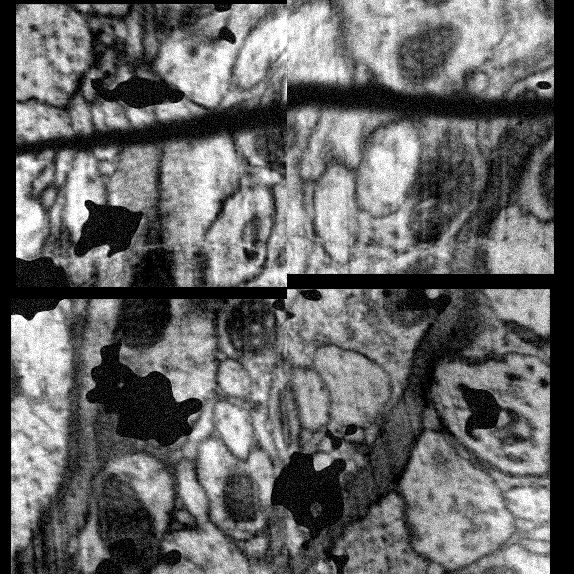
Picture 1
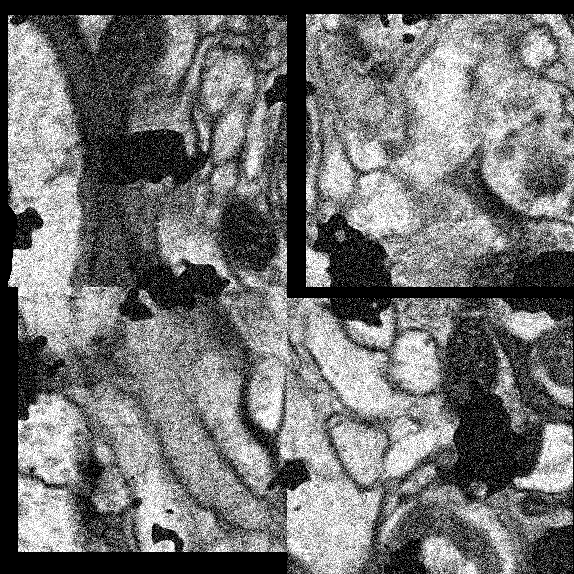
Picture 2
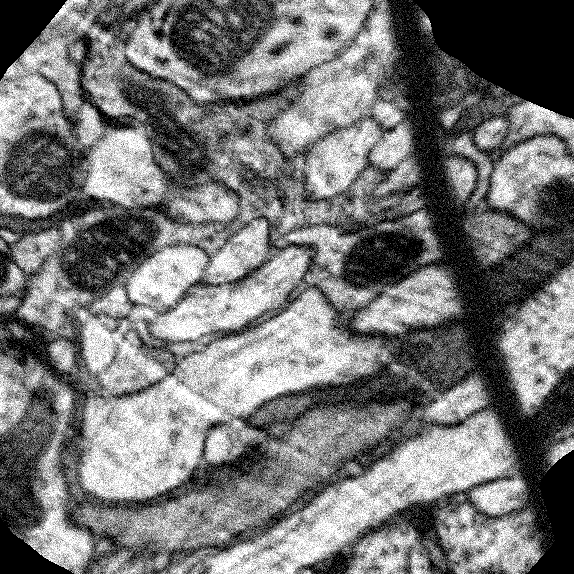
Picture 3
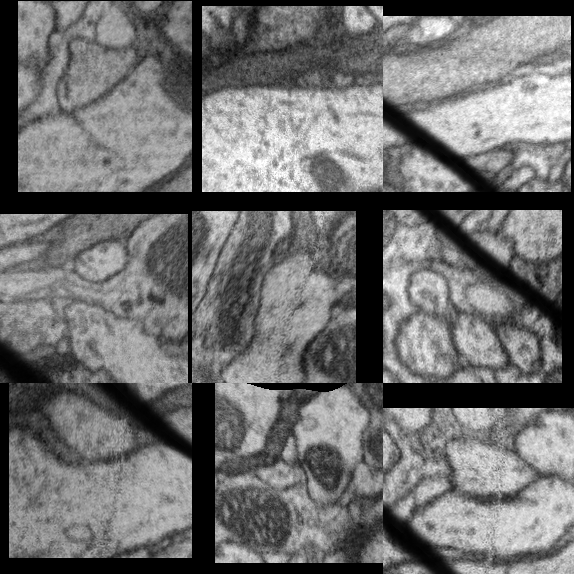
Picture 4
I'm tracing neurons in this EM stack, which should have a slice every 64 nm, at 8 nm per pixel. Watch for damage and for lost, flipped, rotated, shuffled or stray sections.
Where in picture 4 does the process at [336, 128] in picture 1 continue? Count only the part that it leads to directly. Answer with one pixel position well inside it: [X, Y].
[520, 526]

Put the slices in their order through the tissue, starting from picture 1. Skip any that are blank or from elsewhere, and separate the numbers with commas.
1, 2, 3, 4

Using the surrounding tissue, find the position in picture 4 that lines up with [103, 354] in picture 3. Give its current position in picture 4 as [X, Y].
[115, 35]

